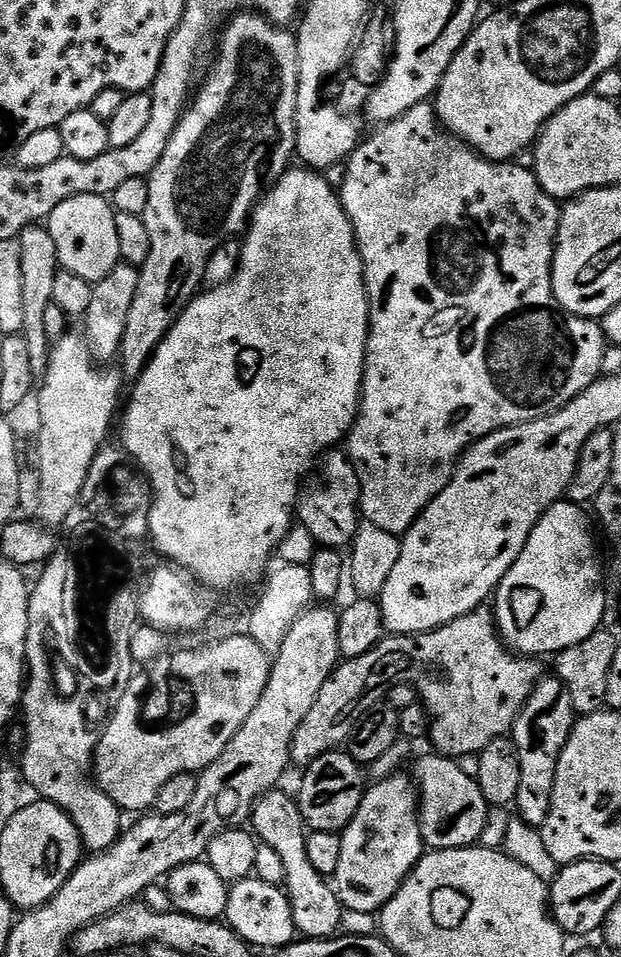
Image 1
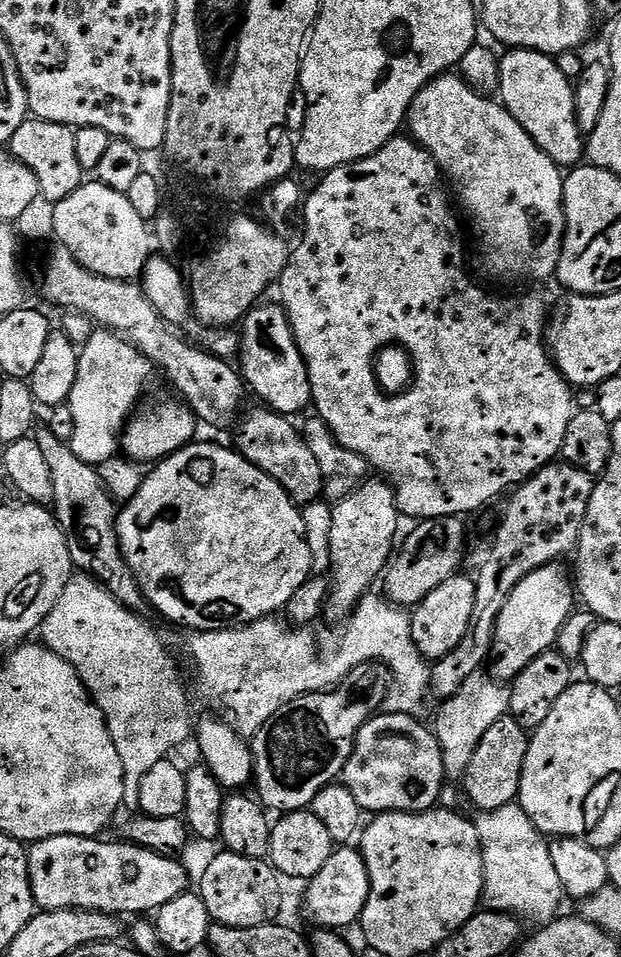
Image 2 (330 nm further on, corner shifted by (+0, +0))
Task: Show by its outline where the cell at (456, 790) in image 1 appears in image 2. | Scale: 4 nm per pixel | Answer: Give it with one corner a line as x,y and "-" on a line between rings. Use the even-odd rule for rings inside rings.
385,711
360,727
342,782
358,798
358,806
365,813
431,812
439,805
446,786
442,750
435,731
418,721
416,716

